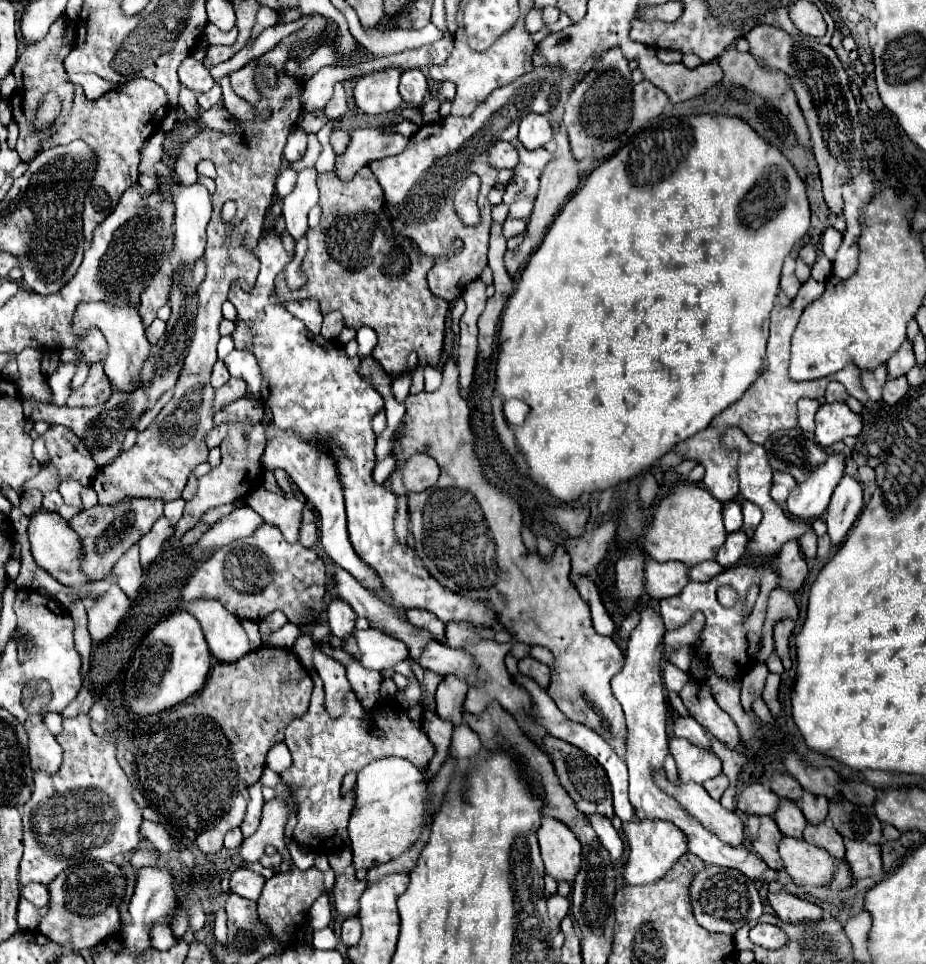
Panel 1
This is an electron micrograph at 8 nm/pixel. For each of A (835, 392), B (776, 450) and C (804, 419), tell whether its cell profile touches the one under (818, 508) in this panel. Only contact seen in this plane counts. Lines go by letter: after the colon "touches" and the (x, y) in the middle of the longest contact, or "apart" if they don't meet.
A: apart
B: touches (820, 465)
C: apart

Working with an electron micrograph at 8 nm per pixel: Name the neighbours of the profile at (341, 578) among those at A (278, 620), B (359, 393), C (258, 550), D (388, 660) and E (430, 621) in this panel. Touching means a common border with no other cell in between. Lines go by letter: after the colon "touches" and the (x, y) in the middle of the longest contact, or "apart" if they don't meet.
A: apart
B: touches (390, 604)
C: touches (327, 577)
D: touches (393, 637)
E: touches (421, 627)

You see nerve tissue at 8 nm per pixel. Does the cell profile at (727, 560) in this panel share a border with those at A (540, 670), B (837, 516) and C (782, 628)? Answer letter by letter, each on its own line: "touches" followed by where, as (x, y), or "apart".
A: apart
B: apart
C: apart

